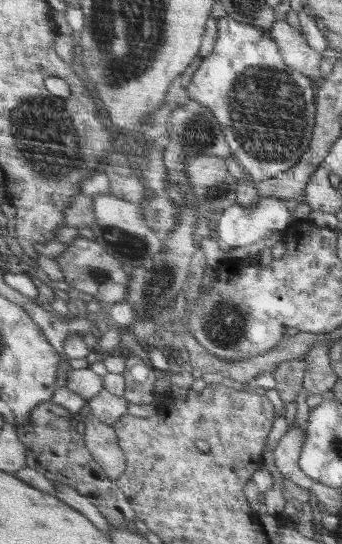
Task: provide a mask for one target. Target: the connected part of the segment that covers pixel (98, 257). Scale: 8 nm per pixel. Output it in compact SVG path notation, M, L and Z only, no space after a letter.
M83 236L65 244L64 251L54 257L55 263L59 265L64 275L62 286L74 294L81 293L94 298L104 307L123 301L130 276L112 255L109 255L94 240Z

